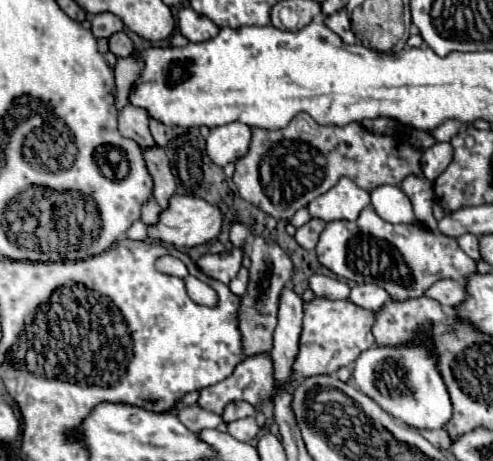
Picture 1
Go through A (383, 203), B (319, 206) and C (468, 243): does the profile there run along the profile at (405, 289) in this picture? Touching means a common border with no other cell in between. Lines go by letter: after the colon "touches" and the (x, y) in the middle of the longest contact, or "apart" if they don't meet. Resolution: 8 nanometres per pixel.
A: touches (386, 220)
B: touches (349, 219)
C: touches (464, 251)

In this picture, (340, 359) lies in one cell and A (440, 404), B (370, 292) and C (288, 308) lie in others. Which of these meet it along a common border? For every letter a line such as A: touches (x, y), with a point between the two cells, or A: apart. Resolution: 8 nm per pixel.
A: touches (360, 353)
B: touches (359, 306)
C: touches (298, 343)

